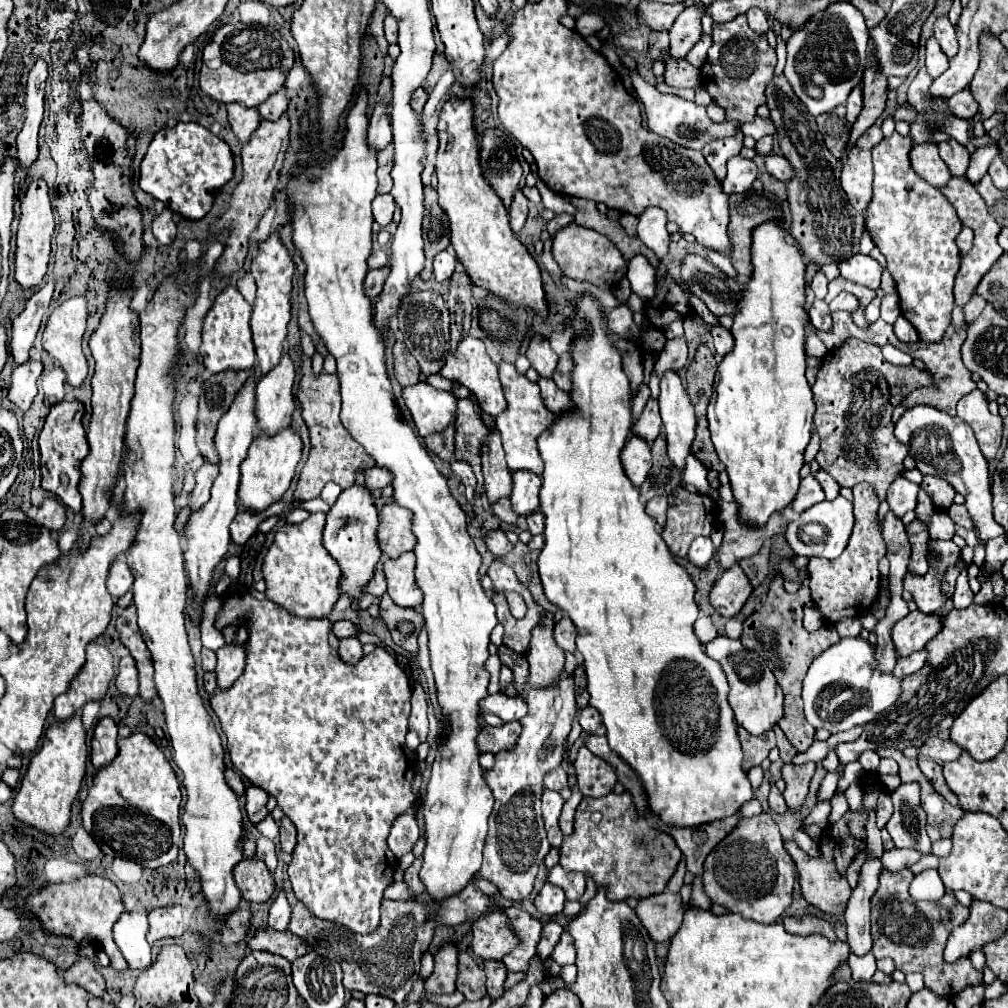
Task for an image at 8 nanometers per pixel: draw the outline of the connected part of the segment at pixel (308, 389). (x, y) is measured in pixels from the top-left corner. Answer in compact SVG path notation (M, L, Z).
M301 356L301 380L299 380L299 390L297 390L297 400L301 404L301 416L309 428L311 436L311 450L305 466L299 472L299 482L295 490L295 498L301 500L311 500L317 498L327 482L337 482L341 488L349 488L355 482L355 472L357 468L369 468L375 464L373 458L359 446L351 434L343 428L339 420L339 410L341 410L341 394L339 394L339 376L337 374L327 374L325 370L317 376L311 368L311 358Z

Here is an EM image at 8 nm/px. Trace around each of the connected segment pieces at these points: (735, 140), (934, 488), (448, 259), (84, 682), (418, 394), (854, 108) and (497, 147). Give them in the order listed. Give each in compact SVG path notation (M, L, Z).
M729 136L729 138L715 140L715 142L707 142L707 146L703 148L703 154L705 154L707 164L713 168L719 180L725 178L727 160L731 156L737 156L741 148L743 148L743 136Z
M923 476L921 486L933 498L935 510L939 510L939 512L947 512L949 510L951 502L953 502L953 496L955 496L955 490L947 480L943 480L939 476Z
M447 250L439 252L439 254L435 256L435 260L433 260L433 278L435 278L437 282L449 280L451 274L453 274L453 270L455 270L455 264L457 264L455 254L451 254L451 252L447 252Z
M87 646L87 664L75 676L69 690L55 700L53 714L57 720L67 720L81 712L87 702L103 700L111 680L115 678L113 656L105 646Z
M431 384L403 388L403 400L409 408L419 436L443 432L455 420L455 396L437 390Z
M855 88L855 90L851 90L851 94L849 94L847 102L845 102L845 108L847 108L847 116L845 116L845 118L847 118L849 124L855 122L855 118L857 118L859 112L861 112L861 106L863 106L861 88Z
M505 128L485 130L479 148L479 166L483 178L491 184L501 202L509 208L513 192L519 188L521 164L515 154L515 136Z

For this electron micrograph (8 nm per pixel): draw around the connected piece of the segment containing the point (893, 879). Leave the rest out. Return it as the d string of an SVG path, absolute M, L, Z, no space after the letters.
M903 868L901 872L881 872L879 888L871 898L873 956L893 958L897 970L903 974L923 974L925 988L943 998L955 998L955 994L967 986L983 986L983 974L973 968L969 958L961 958L951 964L941 958L951 930L967 920L969 908L959 904L953 894L947 894L937 902L915 902L909 896L911 880L913 872L909 868Z

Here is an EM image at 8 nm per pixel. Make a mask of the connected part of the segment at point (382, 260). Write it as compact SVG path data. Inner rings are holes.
M383 250L371 252L371 256L367 258L367 266L369 266L369 270L375 270L375 268L383 268L383 266L387 266L387 262L389 262L389 258L387 258L387 254L385 254Z

